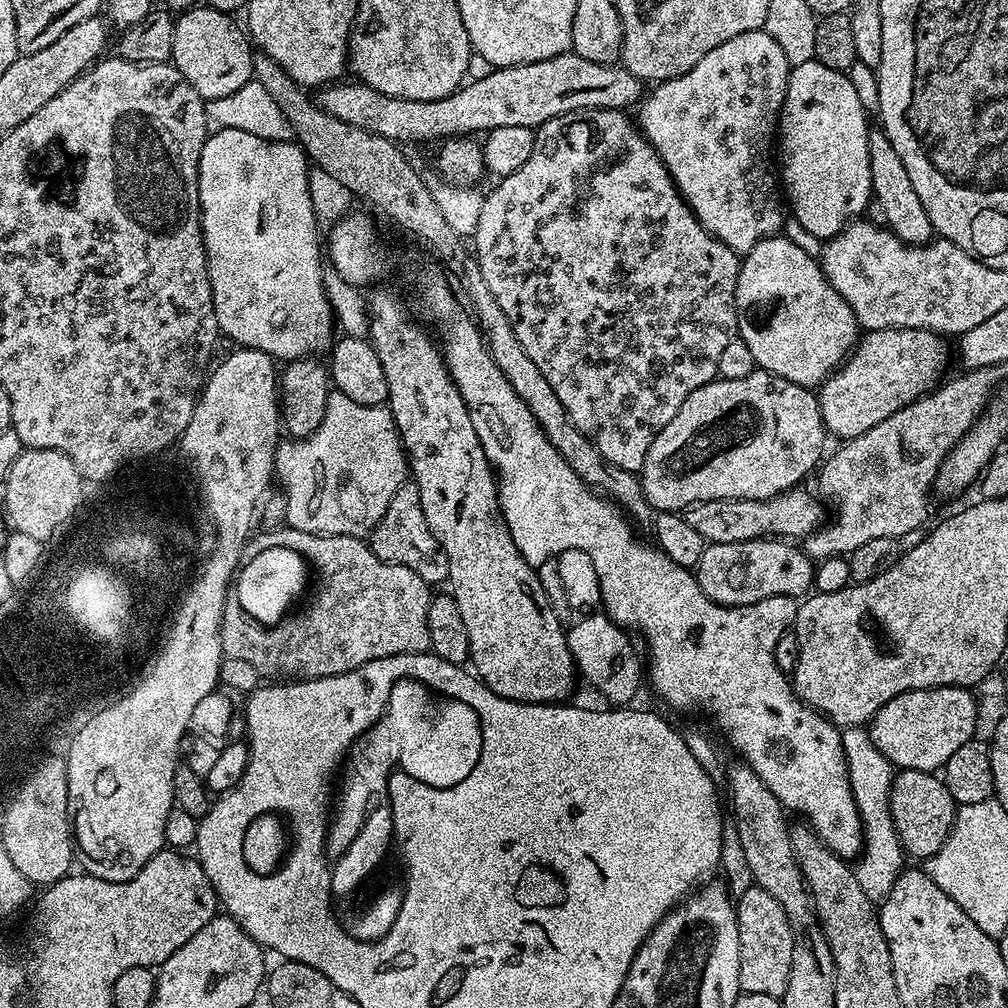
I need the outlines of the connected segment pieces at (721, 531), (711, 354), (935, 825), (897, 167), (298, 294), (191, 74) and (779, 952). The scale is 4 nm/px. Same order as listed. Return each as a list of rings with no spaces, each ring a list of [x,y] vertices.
[[[804,486],[790,488],[779,492],[765,500],[707,500],[691,504],[683,513],[686,522],[708,544],[722,542],[746,542],[761,538],[807,538],[817,528],[821,527],[820,504],[815,495],[804,489]]]
[[[584,108],[580,112],[571,112],[570,114],[562,114],[558,118],[550,118],[535,129],[536,141],[530,158],[526,158],[525,164],[518,166],[518,170],[514,170],[514,174],[503,177],[497,183],[500,185],[492,193],[489,194],[488,192],[483,197],[481,202],[482,212],[479,215],[478,226],[474,235],[474,242],[476,242],[474,257],[478,266],[481,267],[482,278],[494,296],[494,302],[498,302],[498,306],[502,308],[502,314],[506,314],[518,342],[522,342],[522,350],[526,350],[526,354],[530,354],[530,359],[534,361],[534,366],[538,366],[538,370],[542,370],[542,378],[546,378],[546,382],[550,382],[550,390],[554,390],[554,394],[558,394],[558,402],[562,402],[562,406],[566,406],[566,414],[570,414],[577,430],[600,451],[602,458],[606,458],[606,462],[610,462],[627,472],[638,474],[646,462],[646,450],[650,450],[650,442],[654,442],[654,438],[660,433],[662,426],[666,426],[666,422],[670,422],[670,418],[674,418],[674,414],[678,414],[682,402],[686,402],[686,398],[690,398],[690,394],[694,394],[694,390],[698,390],[698,386],[709,384],[710,381],[717,379],[716,371],[718,370],[722,350],[732,340],[737,339],[736,283],[738,282],[742,260],[738,253],[730,250],[730,246],[723,244],[717,236],[712,236],[700,225],[700,220],[693,214],[692,207],[685,202],[679,189],[676,188],[675,182],[672,181],[672,175],[668,173],[668,167],[660,160],[655,148],[652,147],[644,133],[634,123],[633,117],[631,120],[628,115],[627,111],[618,108]]]
[[[909,768],[897,771],[892,777],[890,814],[905,853],[916,862],[926,862],[946,842],[956,820],[957,802],[946,790],[939,775]]]
[[[872,130],[868,133],[870,142],[870,176],[872,178],[872,195],[875,203],[880,203],[880,212],[884,215],[883,223],[902,242],[921,246],[933,239],[934,233],[930,217],[922,207],[918,193],[906,174],[906,166],[902,166],[902,158],[892,149],[883,130]]]
[[[217,128],[209,135],[208,139],[204,141],[202,146],[202,154],[200,155],[200,169],[198,170],[198,198],[200,199],[200,233],[204,235],[204,249],[206,250],[206,262],[208,263],[208,277],[210,278],[210,290],[212,291],[212,301],[214,302],[214,314],[216,321],[220,327],[221,333],[226,337],[229,336],[233,340],[233,345],[241,348],[257,348],[266,353],[267,356],[272,357],[276,362],[287,362],[289,360],[302,360],[305,358],[315,357],[316,352],[327,353],[334,343],[334,317],[331,308],[330,294],[324,289],[324,272],[320,269],[320,256],[322,260],[322,236],[319,236],[318,225],[316,223],[316,215],[314,214],[314,206],[310,202],[310,190],[308,189],[308,169],[310,161],[305,155],[303,149],[296,142],[289,142],[287,140],[263,140],[254,134],[246,134],[246,130],[234,130],[233,128]]]
[[[207,6],[185,10],[176,20],[171,63],[180,69],[186,82],[190,82],[190,86],[194,86],[196,93],[205,101],[226,98],[228,92],[242,90],[244,83],[253,79],[253,45],[246,42],[245,29],[236,28],[232,20],[235,19],[230,18],[229,13]]]
[[[755,886],[743,892],[735,905],[740,947],[738,982],[741,993],[783,997],[790,982],[790,962],[794,958],[794,934],[790,918],[786,918],[786,910],[782,910],[782,906],[778,906],[778,901],[770,898],[766,890]]]

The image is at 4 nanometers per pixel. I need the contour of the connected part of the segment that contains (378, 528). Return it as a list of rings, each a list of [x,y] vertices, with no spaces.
[[[405,482],[398,486],[394,498],[390,498],[386,514],[370,533],[370,547],[382,562],[406,566],[406,570],[414,570],[414,574],[418,574],[418,578],[430,586],[443,585],[447,581],[448,559],[438,546],[434,534],[430,534],[430,526],[426,526],[426,514],[422,514],[422,498],[418,498],[416,484]]]

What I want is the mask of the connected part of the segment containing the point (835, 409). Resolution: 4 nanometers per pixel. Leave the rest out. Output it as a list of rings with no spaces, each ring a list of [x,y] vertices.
[[[887,328],[886,330],[865,331],[856,341],[854,351],[848,359],[818,388],[818,399],[822,410],[822,422],[829,433],[840,436],[841,441],[852,440],[858,434],[866,434],[870,426],[886,422],[907,404],[912,404],[919,396],[927,396],[941,383],[948,368],[949,341],[939,332],[921,328]]]

